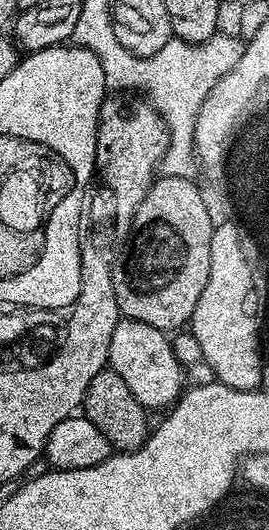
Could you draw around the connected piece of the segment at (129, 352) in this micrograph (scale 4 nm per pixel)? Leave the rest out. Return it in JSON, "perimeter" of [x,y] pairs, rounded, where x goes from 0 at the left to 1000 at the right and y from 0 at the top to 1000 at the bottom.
{"perimeter":[[[442,602],[416,630],[405,692],[461,713],[476,736],[550,774],[643,764],[684,732],[684,692],[643,668],[636,636],[606,621],[550,615],[550,608]]]}

